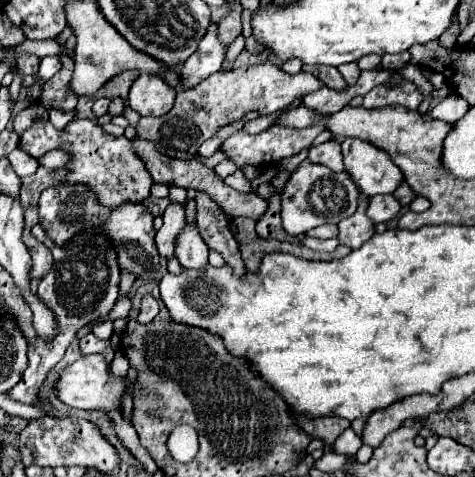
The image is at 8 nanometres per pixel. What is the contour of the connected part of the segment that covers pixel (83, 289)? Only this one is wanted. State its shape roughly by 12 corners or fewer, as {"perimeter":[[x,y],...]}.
{"perimeter":[[102,228],[56,246],[38,296],[56,312],[52,342],[34,338],[30,366],[10,396],[36,400],[76,332],[112,310],[116,250]]}

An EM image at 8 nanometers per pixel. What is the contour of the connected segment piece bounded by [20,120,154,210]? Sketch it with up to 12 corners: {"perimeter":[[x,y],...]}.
{"perimeter":[[92,120],[20,136],[34,158],[64,150],[56,180],[88,186],[110,210],[154,184],[124,136]]}

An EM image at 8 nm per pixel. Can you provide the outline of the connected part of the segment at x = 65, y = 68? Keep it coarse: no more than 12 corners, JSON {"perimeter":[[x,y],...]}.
{"perimeter":[[62,56],[40,100],[48,106],[76,108],[78,96],[68,90],[74,62]]}

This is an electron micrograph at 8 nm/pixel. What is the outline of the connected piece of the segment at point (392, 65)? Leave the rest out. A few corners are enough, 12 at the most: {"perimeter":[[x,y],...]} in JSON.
{"perimeter":[[408,52],[384,54],[382,68],[398,72],[408,60]]}

